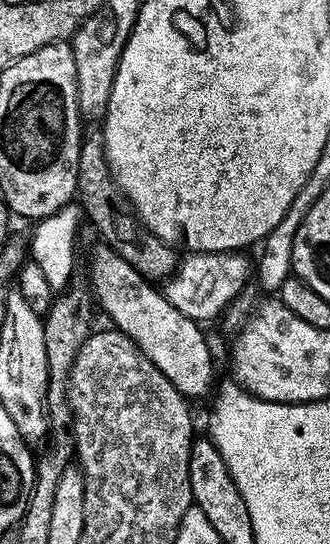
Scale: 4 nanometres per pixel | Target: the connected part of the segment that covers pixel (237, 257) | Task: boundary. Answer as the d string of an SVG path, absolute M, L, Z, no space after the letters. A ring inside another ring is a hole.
M191 251L179 262L179 268L171 274L165 285L169 303L177 307L183 315L194 321L206 323L214 317L222 318L225 310L237 300L240 300L247 280L253 277L253 261L247 258L243 251L229 253L200 253Z

